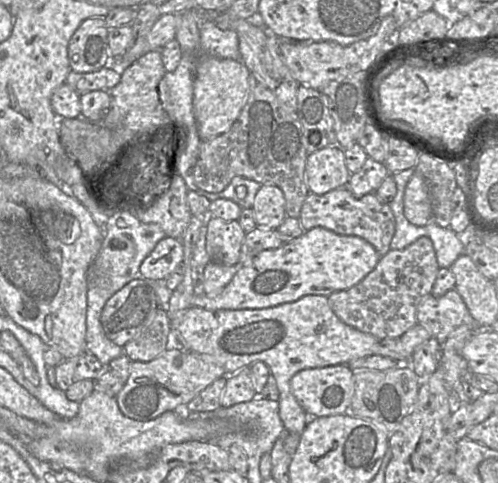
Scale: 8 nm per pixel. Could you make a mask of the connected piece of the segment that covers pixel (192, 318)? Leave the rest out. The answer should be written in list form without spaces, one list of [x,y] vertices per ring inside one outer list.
[[[321,295],[304,296],[294,302],[283,303],[264,309],[209,311],[200,307],[189,307],[182,315],[178,326],[179,346],[188,351],[211,356],[228,374],[251,366],[255,362],[265,363],[275,378],[279,390],[279,417],[285,431],[301,434],[310,417],[305,413],[292,394],[292,377],[306,369],[346,365],[352,360],[374,354],[374,344],[379,339],[343,323],[329,306],[328,297]]]

